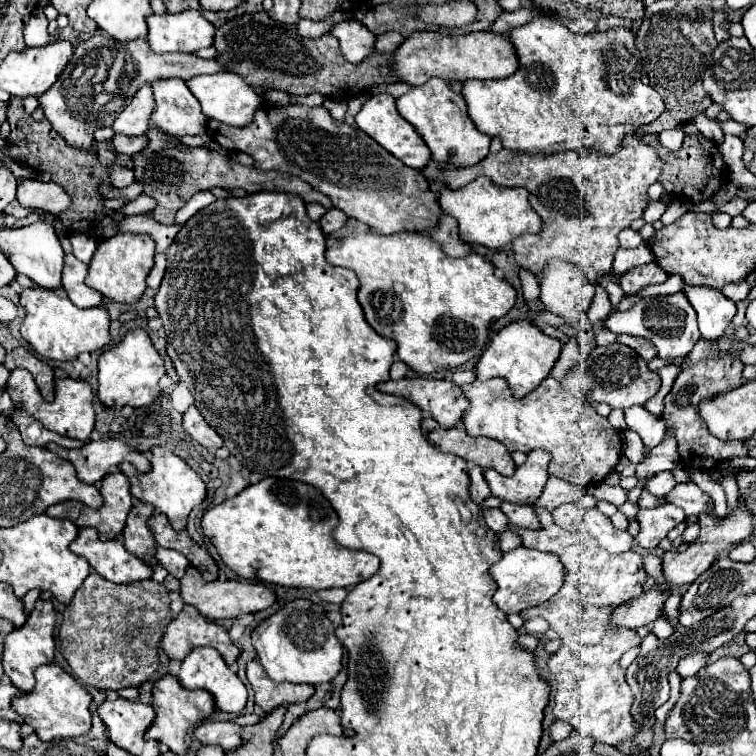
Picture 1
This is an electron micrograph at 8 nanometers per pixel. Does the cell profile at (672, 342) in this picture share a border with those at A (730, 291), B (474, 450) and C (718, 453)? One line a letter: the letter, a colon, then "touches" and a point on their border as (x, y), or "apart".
A: apart
B: apart
C: touches (692, 348)

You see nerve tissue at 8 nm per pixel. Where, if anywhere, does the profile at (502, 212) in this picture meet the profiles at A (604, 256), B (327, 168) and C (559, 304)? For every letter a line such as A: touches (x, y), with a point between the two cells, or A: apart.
A: touches (506, 186)
B: touches (440, 206)
C: apart

